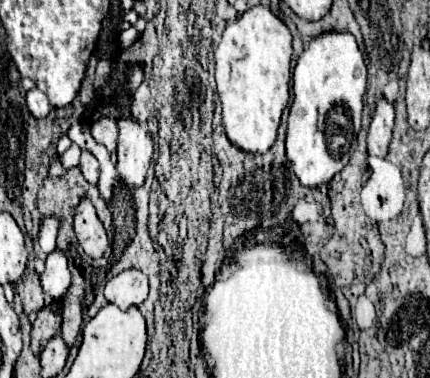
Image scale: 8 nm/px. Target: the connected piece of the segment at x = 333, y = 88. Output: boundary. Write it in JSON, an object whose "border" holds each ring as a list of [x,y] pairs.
{"border":[[[324,33],[310,41],[292,71],[294,99],[286,131],[286,157],[304,187],[322,187],[348,165],[360,131],[364,91],[366,63],[350,33]]]}

